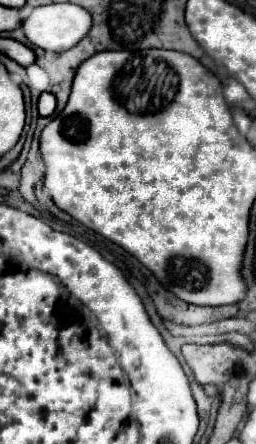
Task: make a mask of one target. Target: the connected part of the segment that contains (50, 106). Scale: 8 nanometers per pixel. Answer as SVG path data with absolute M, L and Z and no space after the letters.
M43 92L39 96L39 102L37 102L37 110L39 110L39 116L51 116L55 112L55 96L51 96L49 92Z

